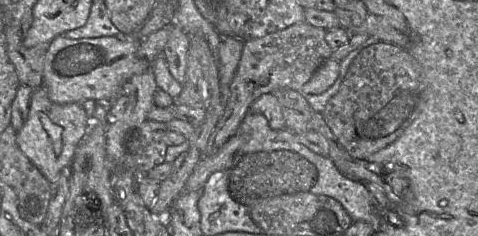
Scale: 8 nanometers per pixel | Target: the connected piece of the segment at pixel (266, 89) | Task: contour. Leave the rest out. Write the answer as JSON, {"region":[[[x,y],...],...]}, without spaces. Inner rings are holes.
{"region":[[[304,21],[244,43],[239,64],[230,85],[230,95],[224,114],[208,139],[204,156],[214,153],[229,138],[237,134],[243,119],[249,113],[251,104],[261,95],[284,88],[301,90],[321,64],[332,55],[333,50],[325,40],[326,32]]]}

